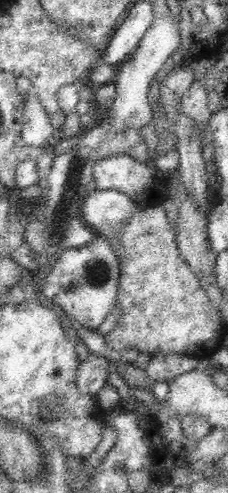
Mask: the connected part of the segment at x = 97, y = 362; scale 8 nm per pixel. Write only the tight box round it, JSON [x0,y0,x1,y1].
[76,354,109,396]

